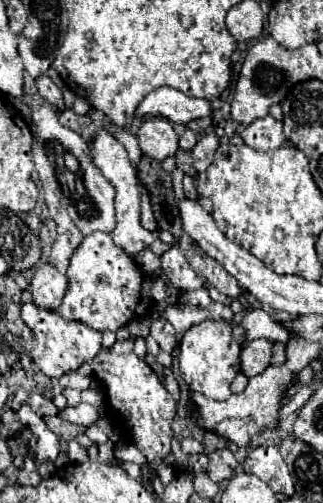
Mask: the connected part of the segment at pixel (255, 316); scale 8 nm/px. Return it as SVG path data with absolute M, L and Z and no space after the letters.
M261 308L249 310L243 316L243 328L245 328L245 342L251 342L255 338L271 338L271 340L279 340L279 342L287 344L291 340L291 332L283 324L275 322Z

